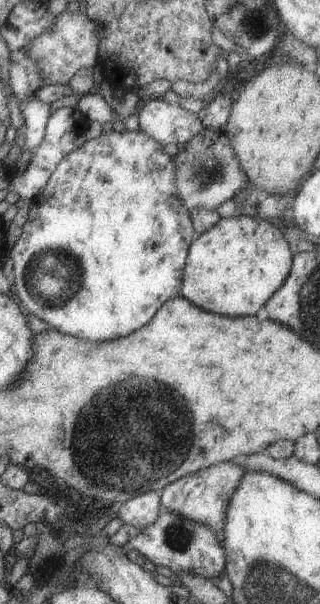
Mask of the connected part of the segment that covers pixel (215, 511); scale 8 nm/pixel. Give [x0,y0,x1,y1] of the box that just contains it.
[160,461,245,540]

